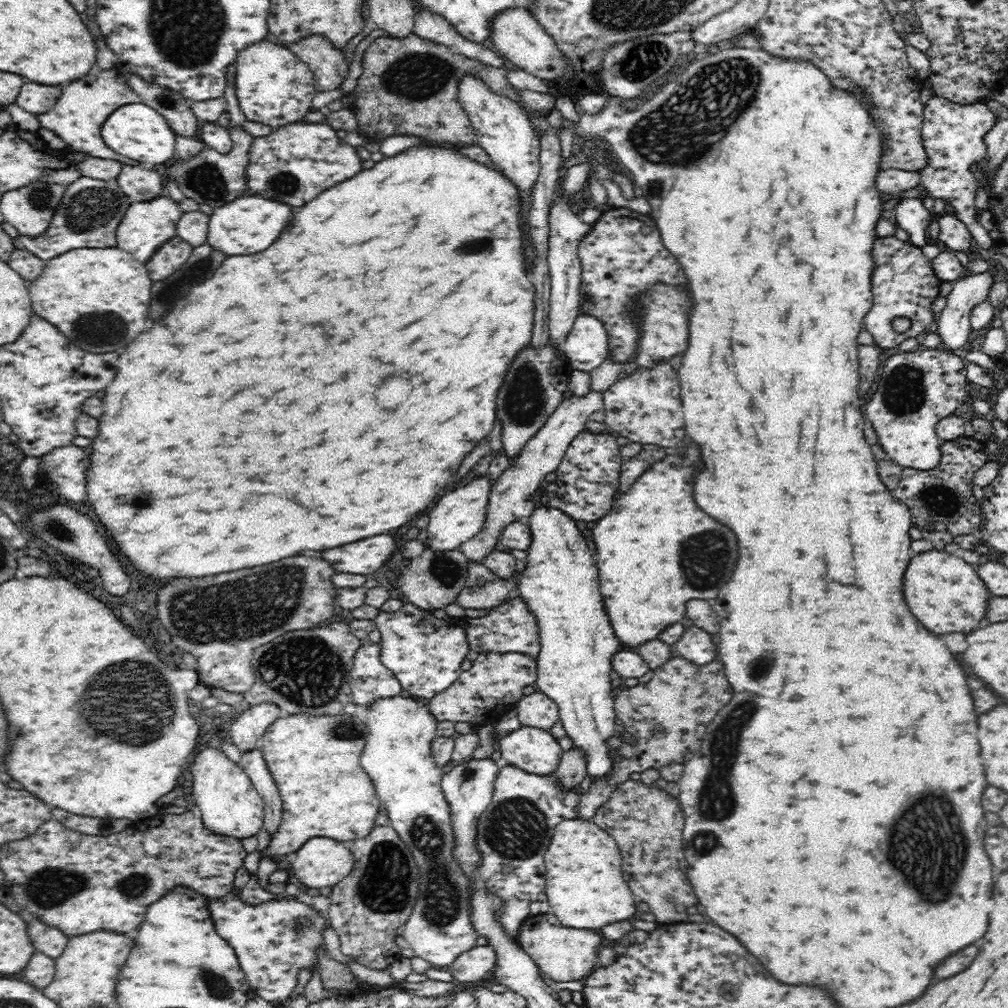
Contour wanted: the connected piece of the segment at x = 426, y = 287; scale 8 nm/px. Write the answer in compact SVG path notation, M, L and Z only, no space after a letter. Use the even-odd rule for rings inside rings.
M412 148L394 158L384 157L374 168L362 170L352 180L342 181L306 206L296 208L292 224L268 250L226 258L214 278L192 288L166 316L120 352L115 364L118 376L113 376L112 382L104 388L104 410L98 418L100 430L91 440L92 452L88 452L90 472L86 476L86 500L130 564L142 574L160 576L162 580L214 576L278 562L288 556L298 556L304 550L328 550L368 536L386 534L416 518L426 506L432 506L440 490L446 488L446 482L458 472L462 458L474 450L474 442L482 440L494 428L496 394L504 382L506 368L514 356L528 346L532 336L534 286L524 268L520 228L518 189L502 173L462 158L458 150ZM368 364L380 364L382 370L366 372ZM388 370L392 370L390 374L412 372L412 392L402 404L396 404L394 410L382 408L372 398L372 390L384 380ZM198 448L218 454L172 454ZM188 482L206 482L206 486L186 486Z

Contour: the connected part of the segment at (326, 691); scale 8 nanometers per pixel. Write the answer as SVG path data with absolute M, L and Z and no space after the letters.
M330 623L326 627L300 630L300 632L288 632L272 644L264 644L256 648L252 668L254 668L255 683L252 688L243 694L243 701L250 707L272 703L280 707L282 716L299 715L300 712L312 714L312 716L322 716L322 714L342 714L343 708L351 702L351 670L356 652L364 646L367 640L354 636L346 623Z

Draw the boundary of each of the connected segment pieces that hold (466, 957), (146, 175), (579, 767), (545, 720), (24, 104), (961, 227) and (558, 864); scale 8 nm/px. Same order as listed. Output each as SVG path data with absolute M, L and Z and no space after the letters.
M476 945L474 948L463 952L449 967L447 971L458 982L476 982L487 972L493 970L497 954L493 946Z
M124 164L118 176L118 186L127 194L132 203L149 201L162 196L164 179L152 170Z
M573 747L563 752L560 764L555 770L554 779L565 792L572 792L578 788L582 780L586 778L586 765L584 765L584 753Z
M538 691L522 696L516 703L517 718L521 726L548 731L559 721L557 704Z
M28 82L21 88L20 95L16 100L18 106L32 115L50 111L58 102L63 86L42 86Z
M944 215L939 217L938 221L938 239L948 246L952 252L968 254L976 247L971 232L956 215Z
M563 820L556 825L552 842L544 854L546 896L568 928L600 930L606 924L628 920L639 913L638 901L622 878L622 858L610 834L593 821Z

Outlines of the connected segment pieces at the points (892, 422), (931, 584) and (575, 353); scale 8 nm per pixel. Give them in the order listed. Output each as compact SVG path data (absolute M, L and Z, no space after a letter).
M919 347L915 351L902 351L890 356L884 362L880 376L880 382L872 390L874 396L864 405L863 411L878 435L879 445L884 449L887 458L902 468L933 471L941 461L942 439L937 435L936 425L939 420L952 415L965 400L968 380L962 358L952 351Z
M932 549L922 554L912 554L908 572L904 574L904 596L912 614L932 632L972 632L986 616L988 588L976 574L973 564L966 564L960 554L950 554Z
M578 314L572 330L558 349L574 371L589 372L598 368L606 360L609 351L608 333L604 323L595 316Z

